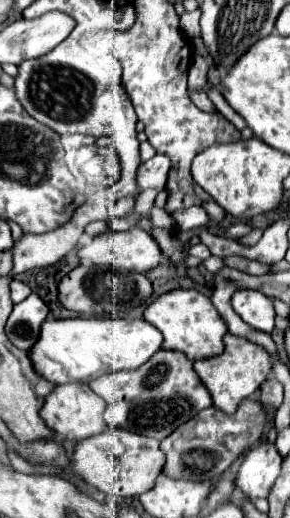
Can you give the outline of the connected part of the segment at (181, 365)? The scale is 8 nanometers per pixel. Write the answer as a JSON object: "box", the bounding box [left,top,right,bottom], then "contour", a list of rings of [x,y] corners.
{"box":[89,351,213,441],"contour":[[[159,351],[145,365],[133,371],[107,373],[91,381],[89,387],[107,401],[105,419],[109,425],[161,441],[199,411],[213,405],[207,387],[193,369],[193,363],[195,361],[181,351]]]}

